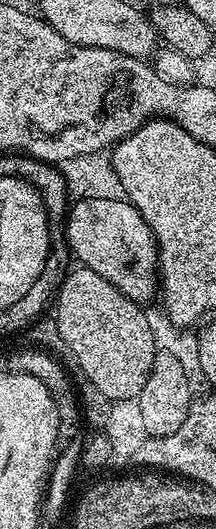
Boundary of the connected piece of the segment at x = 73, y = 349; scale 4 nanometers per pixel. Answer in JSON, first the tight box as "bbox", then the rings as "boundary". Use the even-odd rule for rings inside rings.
{"bbox":[54,265,158,401],"boundary":[[[76,265],[61,278],[54,296],[54,311],[55,307],[56,331],[90,381],[113,401],[139,397],[158,350],[152,323],[144,312],[147,310],[110,285],[106,277],[98,277],[94,269],[83,265]]]}

